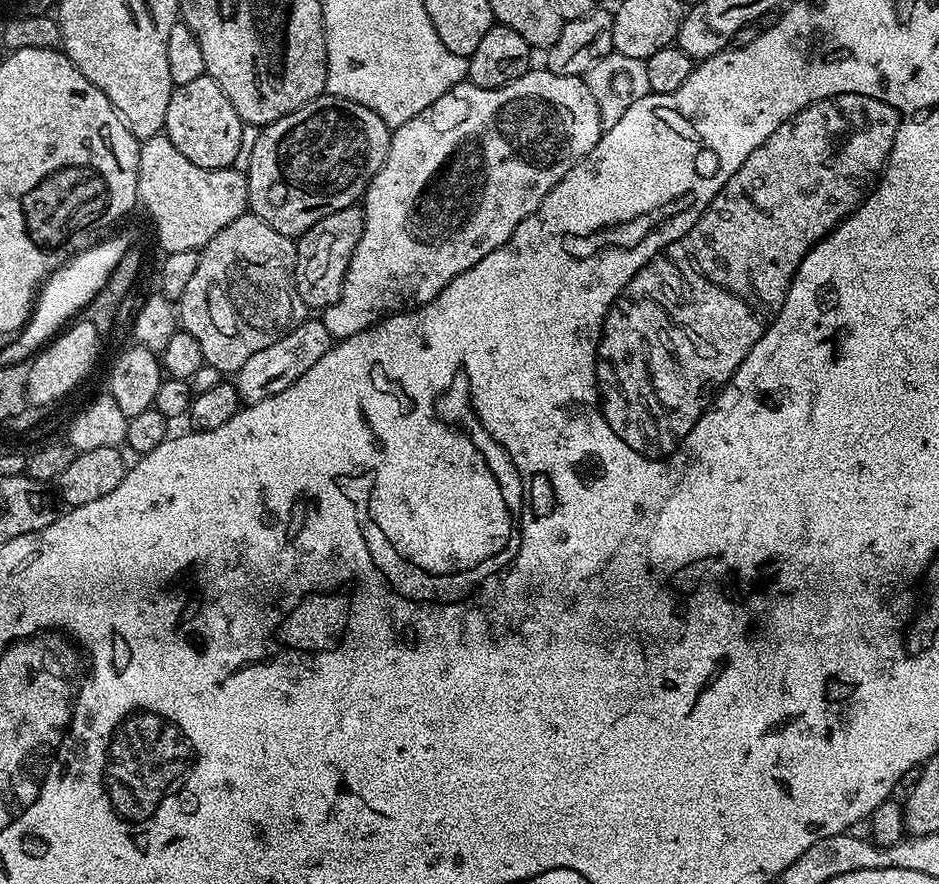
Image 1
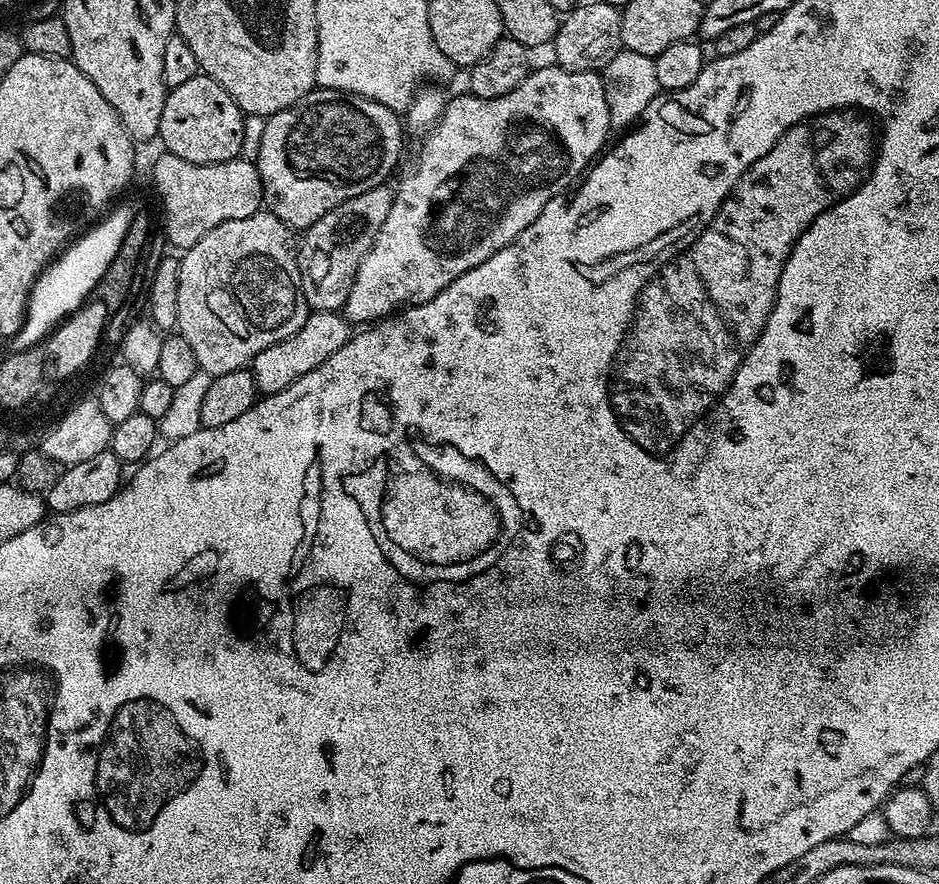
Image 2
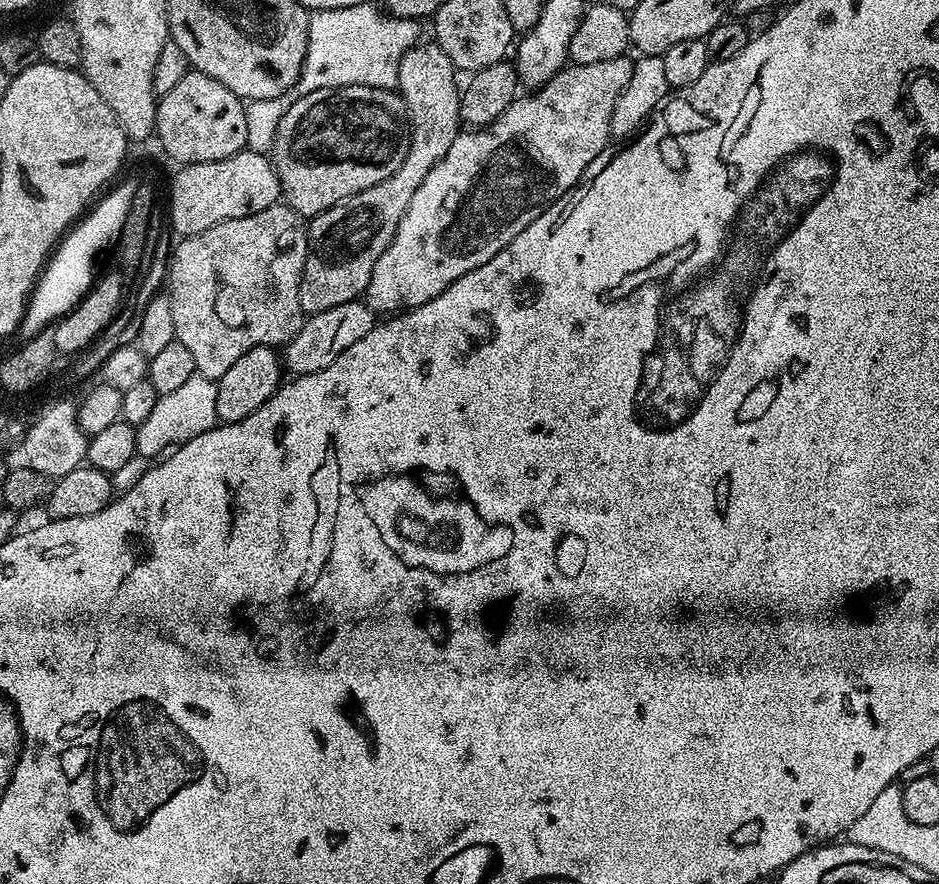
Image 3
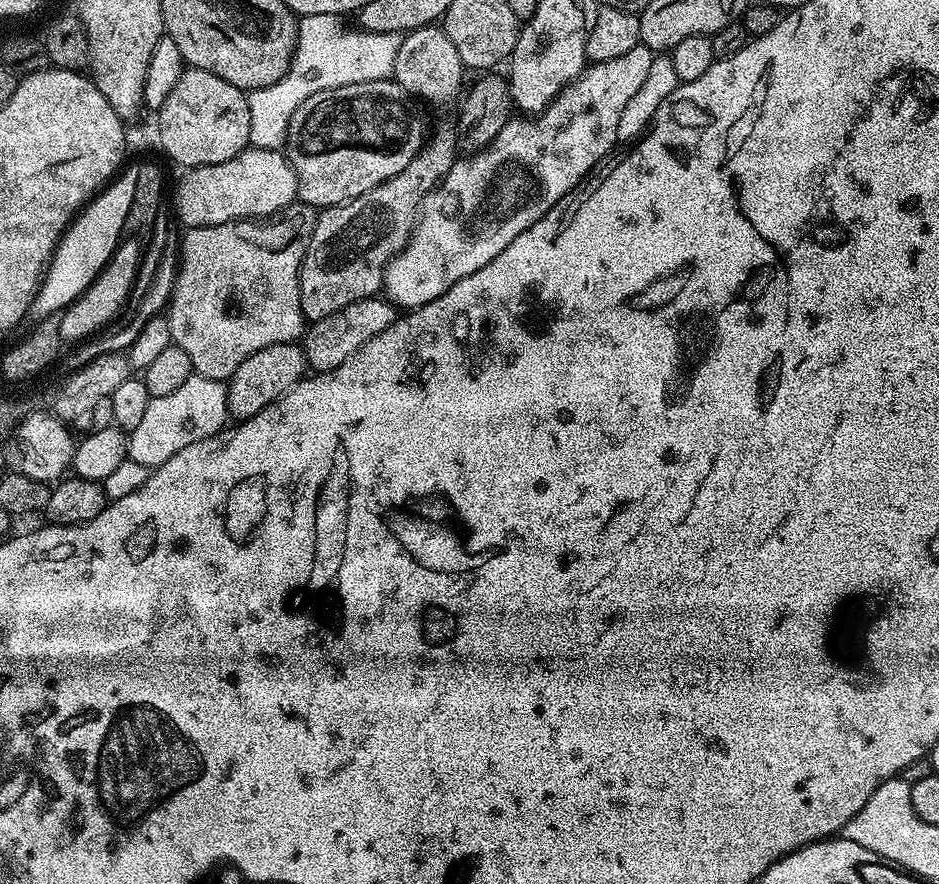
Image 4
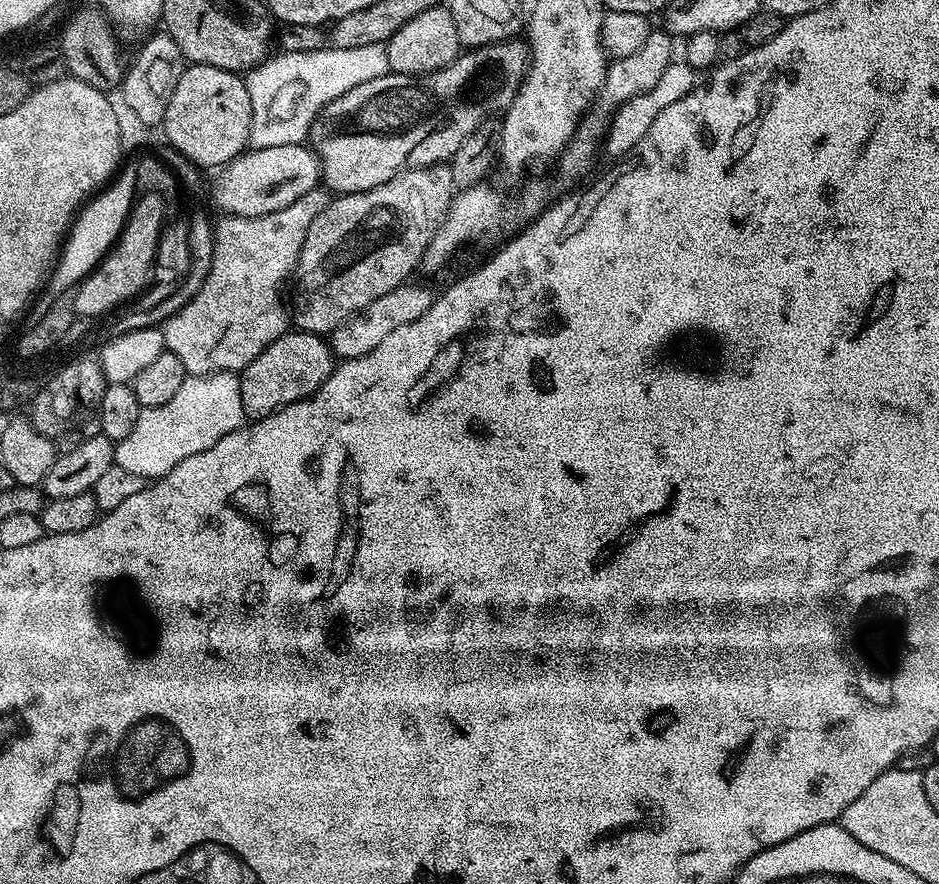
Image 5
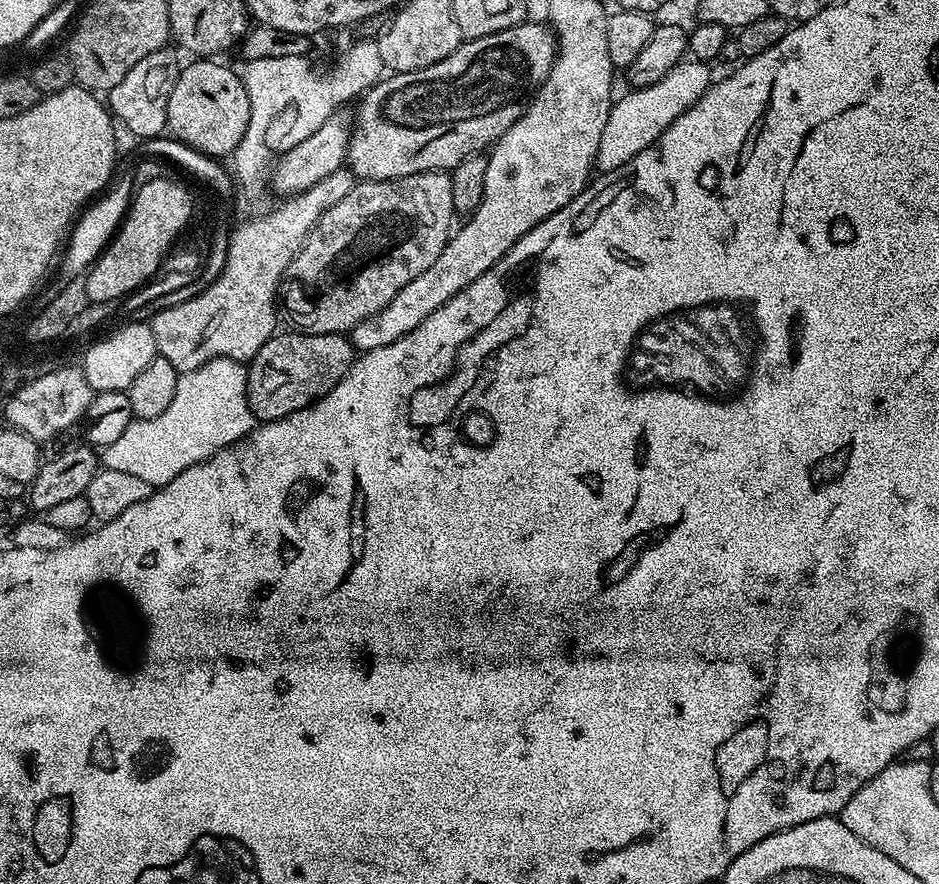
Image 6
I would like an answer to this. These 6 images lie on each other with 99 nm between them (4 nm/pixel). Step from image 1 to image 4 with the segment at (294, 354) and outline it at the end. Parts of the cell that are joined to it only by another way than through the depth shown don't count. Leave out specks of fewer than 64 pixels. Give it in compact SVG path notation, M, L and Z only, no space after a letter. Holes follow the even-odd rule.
M374 295L362 302L354 302L346 306L338 314L330 314L326 318L315 321L302 337L304 355L308 357L308 368L313 373L317 373L329 372L342 366L342 362L346 362L350 354L366 346L370 338L382 334L382 330L390 327L397 315L398 309L391 300Z

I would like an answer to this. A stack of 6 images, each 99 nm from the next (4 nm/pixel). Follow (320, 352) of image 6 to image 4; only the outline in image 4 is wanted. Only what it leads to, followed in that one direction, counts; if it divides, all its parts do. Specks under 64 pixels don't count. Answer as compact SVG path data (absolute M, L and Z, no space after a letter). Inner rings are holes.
M296 342L266 346L250 354L250 358L246 358L246 362L242 362L242 366L234 370L231 380L227 381L229 417L239 422L258 414L263 408L270 406L270 402L286 394L299 380L304 379L307 368L308 357L304 355L303 347Z

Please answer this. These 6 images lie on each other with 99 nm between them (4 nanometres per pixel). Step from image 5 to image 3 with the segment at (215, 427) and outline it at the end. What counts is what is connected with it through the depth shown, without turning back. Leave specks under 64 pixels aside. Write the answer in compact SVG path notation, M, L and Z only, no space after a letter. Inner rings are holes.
M199 374L191 376L178 390L173 390L171 394L165 396L156 397L156 405L150 418L146 418L146 422L142 422L136 428L137 453L149 458L156 458L185 444L190 438L198 438L198 434L206 434L206 430L215 428L218 423L217 410L216 381L208 380Z

